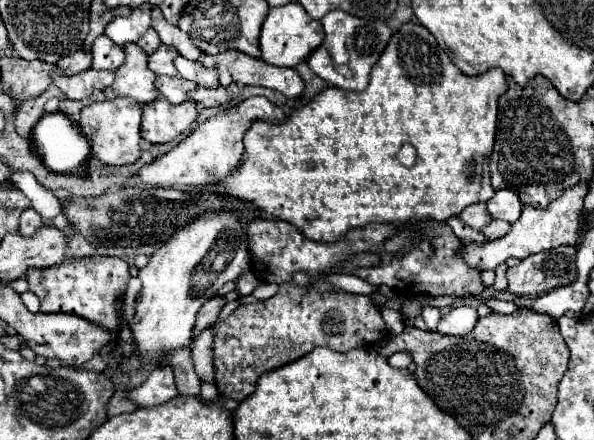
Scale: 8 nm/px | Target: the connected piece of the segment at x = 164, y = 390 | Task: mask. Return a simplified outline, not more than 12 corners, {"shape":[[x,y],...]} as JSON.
{"shape":[[162,364],[128,390],[136,408],[154,408],[178,392],[174,370]]}

